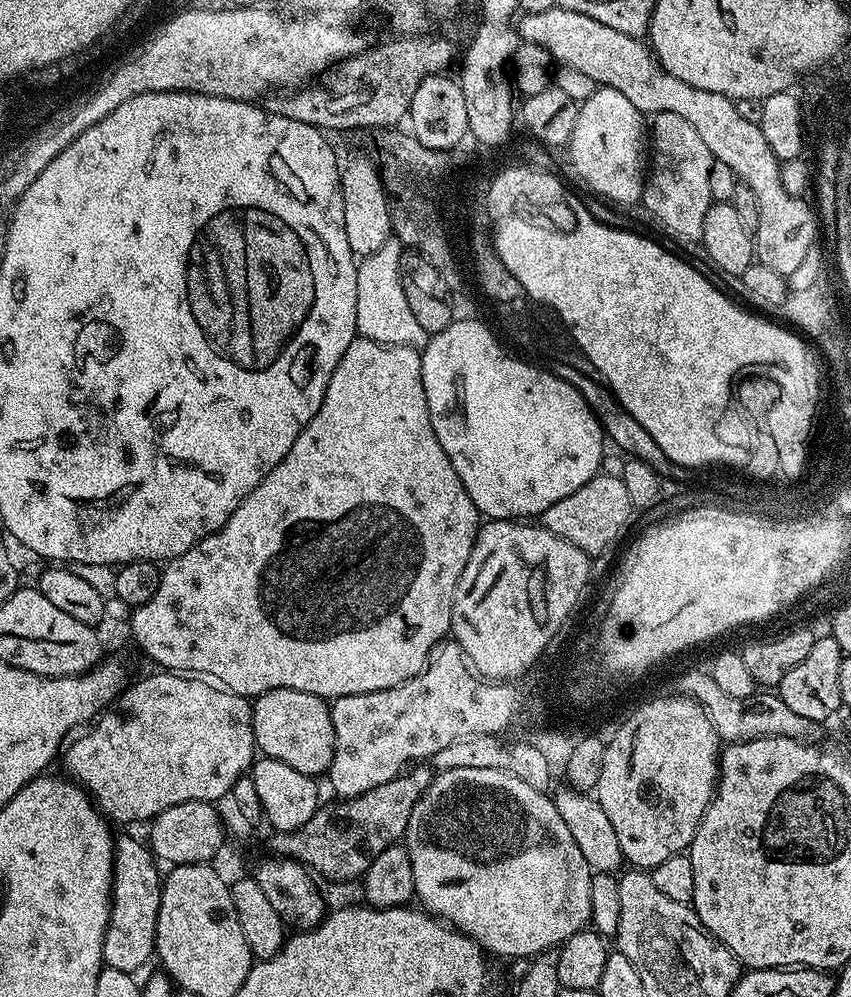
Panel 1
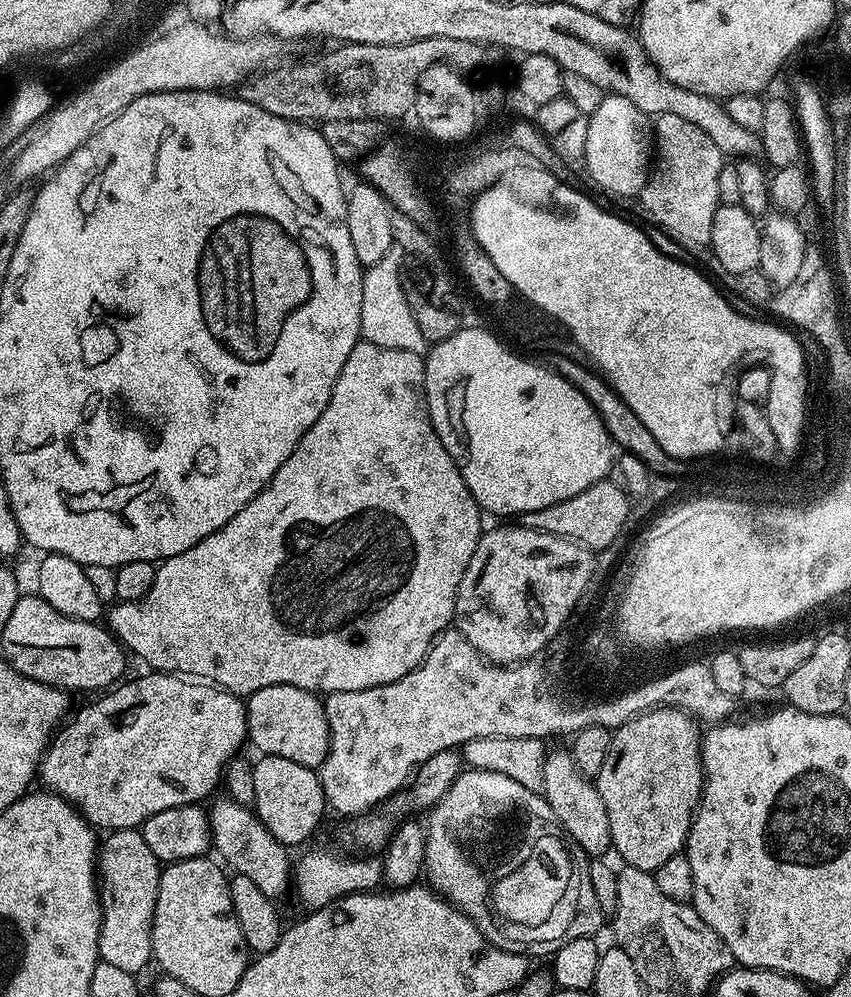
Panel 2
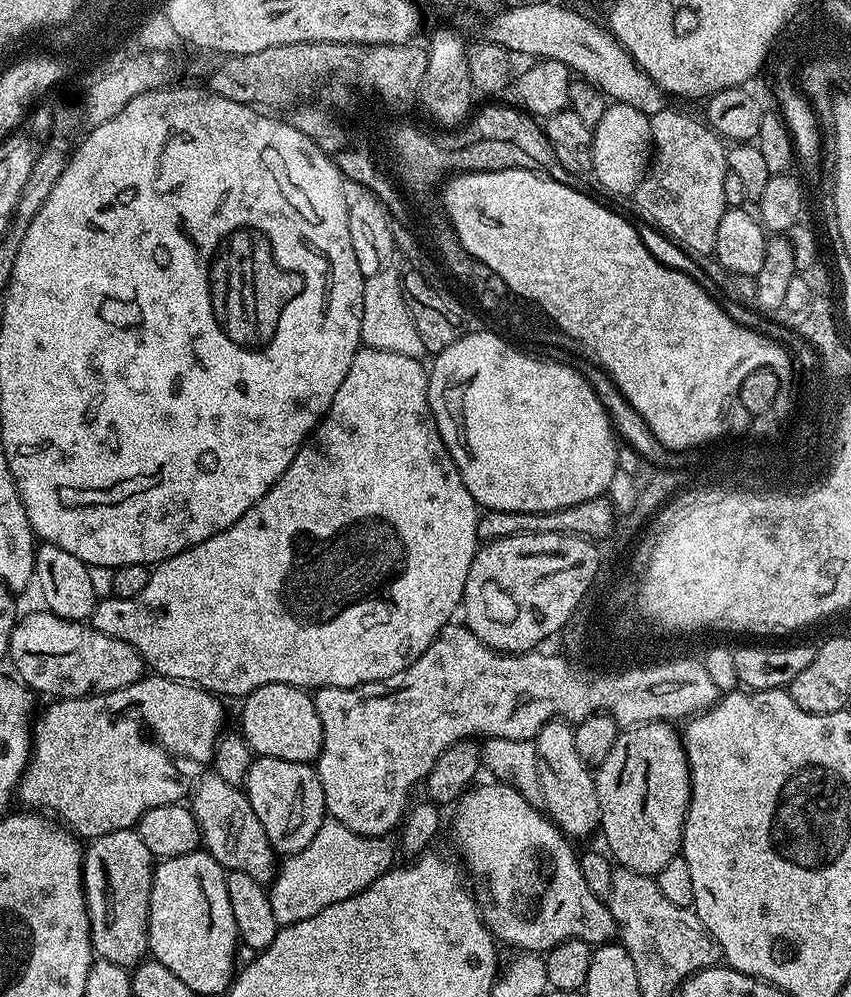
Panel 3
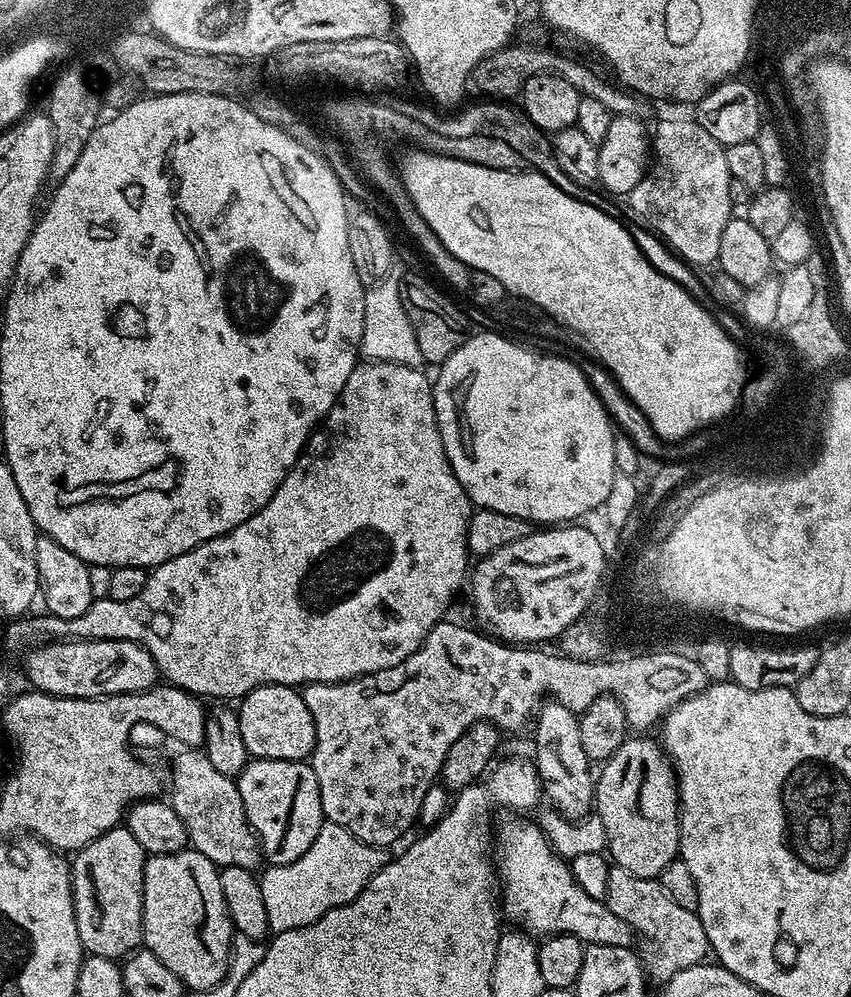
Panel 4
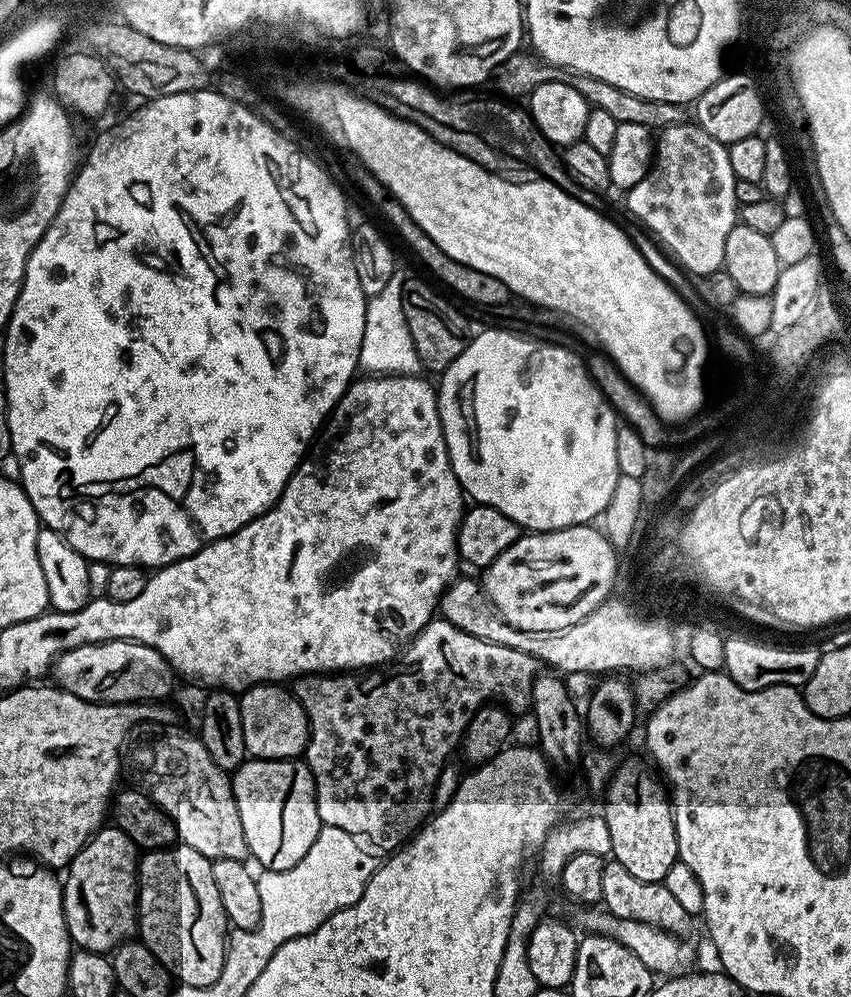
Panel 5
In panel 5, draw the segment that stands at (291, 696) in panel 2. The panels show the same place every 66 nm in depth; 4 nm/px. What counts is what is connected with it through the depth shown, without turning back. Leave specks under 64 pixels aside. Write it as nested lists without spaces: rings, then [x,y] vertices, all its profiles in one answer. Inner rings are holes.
[[[279,683],[256,684],[239,697],[242,714],[242,738],[246,738],[248,756],[258,760],[295,760],[305,755],[308,747],[308,719],[295,695]]]

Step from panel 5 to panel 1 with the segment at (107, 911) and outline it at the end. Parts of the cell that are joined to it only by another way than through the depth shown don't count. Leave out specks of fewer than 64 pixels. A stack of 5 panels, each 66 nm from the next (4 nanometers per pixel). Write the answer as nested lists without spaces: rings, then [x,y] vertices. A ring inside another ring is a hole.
[[[124,836],[121,840],[119,837],[115,841],[112,858],[112,909],[108,915],[108,925],[102,946],[102,954],[107,967],[114,970],[126,970],[133,974],[139,973],[139,968],[148,959],[153,959],[156,951],[156,927],[158,926],[158,906],[162,883],[161,865],[153,856],[151,847],[143,839],[140,840],[135,840],[132,836]]]

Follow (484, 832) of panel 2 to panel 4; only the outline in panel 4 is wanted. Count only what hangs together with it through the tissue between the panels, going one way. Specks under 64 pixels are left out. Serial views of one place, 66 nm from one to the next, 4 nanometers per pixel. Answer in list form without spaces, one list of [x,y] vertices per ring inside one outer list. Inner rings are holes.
[[[512,814],[509,820],[494,828],[494,867],[502,889],[503,915],[536,938],[577,936],[585,945],[632,948],[634,933],[630,922],[622,922],[618,914],[608,909],[605,901],[590,898],[590,894],[574,882],[571,867],[552,849],[552,843],[539,823],[532,821],[531,824],[524,819],[528,818]]]

